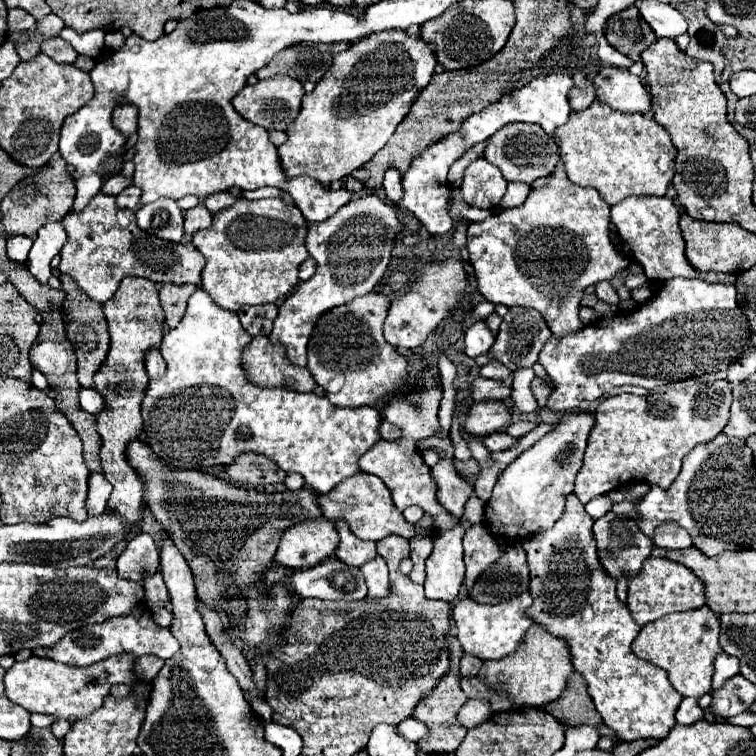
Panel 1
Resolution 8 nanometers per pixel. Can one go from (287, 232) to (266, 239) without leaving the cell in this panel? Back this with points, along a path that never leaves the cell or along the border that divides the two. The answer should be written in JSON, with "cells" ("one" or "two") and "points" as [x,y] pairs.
{"cells":"one","points":[[278,235]]}

